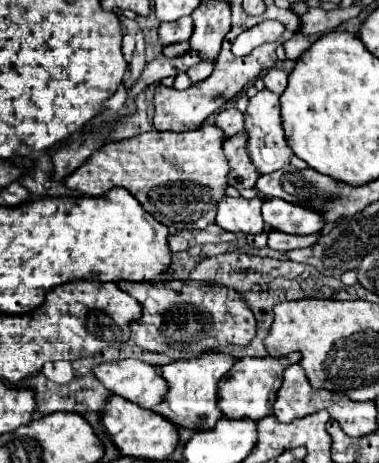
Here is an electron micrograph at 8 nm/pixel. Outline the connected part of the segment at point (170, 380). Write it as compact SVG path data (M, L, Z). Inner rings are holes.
M207 352L189 360L175 360L171 364L165 364L159 368L163 378L169 384L169 392L165 400L155 406L153 410L167 416L171 422L177 426L193 428L193 430L207 430L215 426L215 422L223 416L217 404L217 394L219 394L219 382L221 378L233 368L235 358L223 352Z

